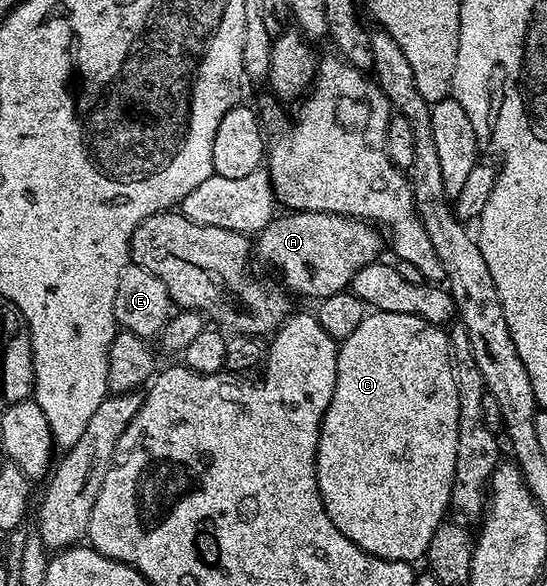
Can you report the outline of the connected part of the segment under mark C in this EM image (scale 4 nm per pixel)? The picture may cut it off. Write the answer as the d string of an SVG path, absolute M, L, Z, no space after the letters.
M373 311L366 314L363 325L351 333L351 337L340 340L337 353L337 380L335 393L331 397L331 405L327 405L327 413L321 422L319 445L317 446L317 484L323 505L327 509L327 517L359 549L377 559L403 561L410 565L416 559L426 558L431 537L435 537L435 529L446 518L453 497L453 478L455 477L455 461L457 460L457 442L459 441L459 393L455 389L453 376L453 357L451 339L444 335L442 328L436 323L428 323L407 313L387 313Z

